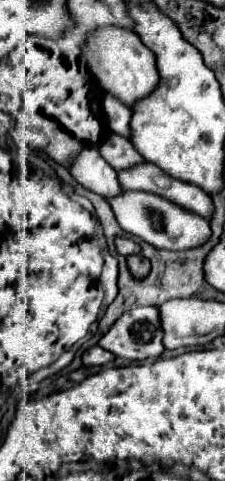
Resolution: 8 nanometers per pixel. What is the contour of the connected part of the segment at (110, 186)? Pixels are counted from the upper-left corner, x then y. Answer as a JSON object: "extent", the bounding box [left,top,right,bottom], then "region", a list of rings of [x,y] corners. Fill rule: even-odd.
{"extent":[69,145,123,199],"region":[[[85,145],[73,167],[69,167],[69,171],[85,189],[105,199],[113,199],[113,195],[121,195],[123,191],[121,183],[117,183],[117,171],[109,167],[105,159],[101,159],[97,147]]]}

